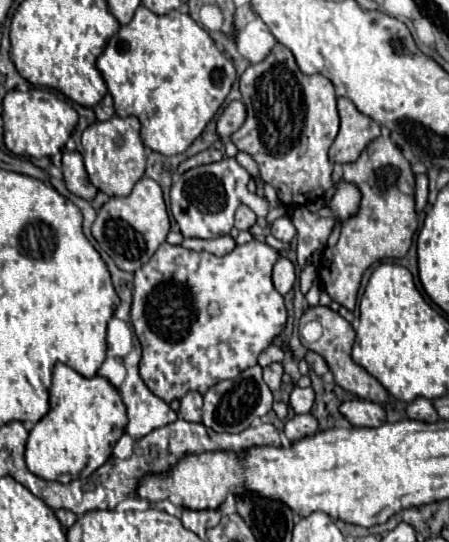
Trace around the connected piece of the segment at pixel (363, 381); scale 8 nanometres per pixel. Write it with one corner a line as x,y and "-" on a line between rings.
317,305
317,307
309,309
309,311
303,315
301,321
303,321
303,323
307,323
307,321
319,321
319,323
323,325
323,335
321,335
321,339
315,341
315,343
311,343
311,345
307,345
307,349
319,353
319,355
327,361
327,365
329,365
333,377
335,377
335,383
337,383
339,387
343,387
345,391
349,391
349,393
353,393
353,395
357,395
357,397
361,397
361,399
379,403
379,405
383,405
383,407
389,403
389,393
385,391
385,387
381,387
381,383
379,383
375,377
371,377
369,373
365,373
365,369
361,369
359,365
353,363
353,359
351,359
351,349
353,349
353,343
355,343
355,331
353,331
353,327
351,327
339,313
331,311
329,307

